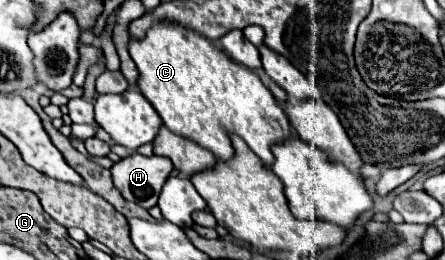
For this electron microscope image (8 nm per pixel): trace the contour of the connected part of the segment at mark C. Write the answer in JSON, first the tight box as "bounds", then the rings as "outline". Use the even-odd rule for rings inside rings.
{"bounds":[128,23,294,167],"outline":[[[158,23],[148,29],[144,39],[130,41],[128,51],[140,71],[138,89],[154,105],[164,125],[172,133],[208,149],[218,161],[234,157],[230,135],[238,135],[260,157],[264,167],[272,167],[272,147],[294,137],[286,113],[260,77],[228,59],[206,37],[180,25]]]}

